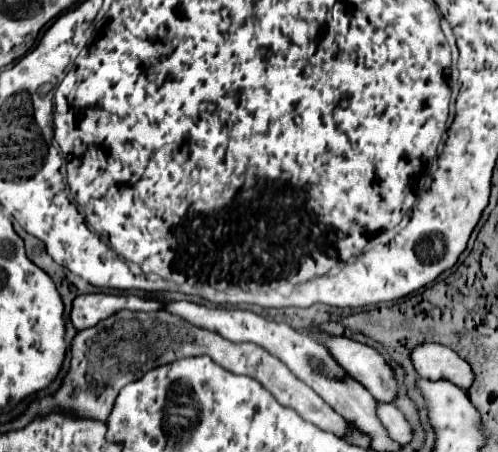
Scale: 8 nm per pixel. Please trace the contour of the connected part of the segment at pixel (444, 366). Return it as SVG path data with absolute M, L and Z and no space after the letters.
M437 343L419 345L411 353L411 359L417 373L423 379L431 379L431 381L447 379L463 389L469 389L473 385L475 375L471 365L445 345L437 345Z

